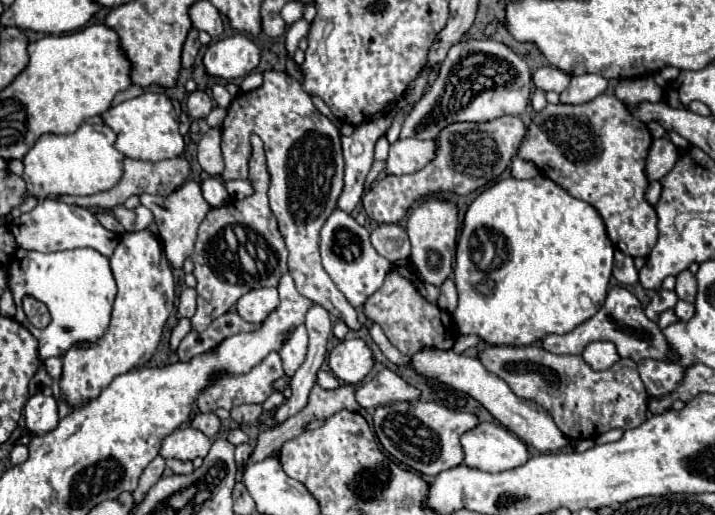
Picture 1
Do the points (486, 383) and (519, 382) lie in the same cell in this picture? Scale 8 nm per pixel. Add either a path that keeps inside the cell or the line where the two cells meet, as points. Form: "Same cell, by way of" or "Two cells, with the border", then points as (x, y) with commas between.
Two cells, with the border (478, 358), (481, 364), (488, 370), (488, 373), (495, 374), (496, 377), (502, 378), (507, 382), (509, 388), (519, 398), (536, 402), (546, 412)

